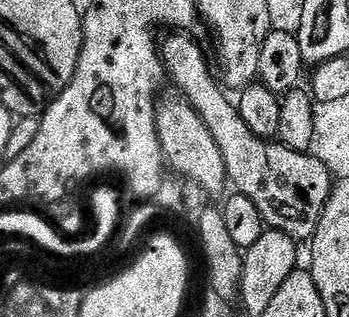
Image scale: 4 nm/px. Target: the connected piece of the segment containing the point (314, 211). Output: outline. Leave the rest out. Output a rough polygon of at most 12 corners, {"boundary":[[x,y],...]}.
{"boundary":[[193,35],[158,46],[265,227],[315,236],[332,173],[254,136]]}

